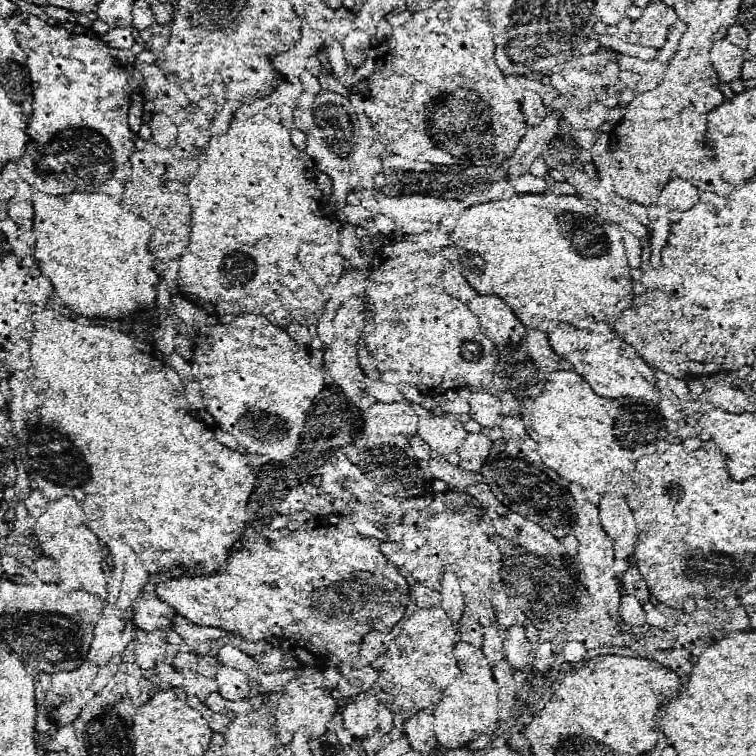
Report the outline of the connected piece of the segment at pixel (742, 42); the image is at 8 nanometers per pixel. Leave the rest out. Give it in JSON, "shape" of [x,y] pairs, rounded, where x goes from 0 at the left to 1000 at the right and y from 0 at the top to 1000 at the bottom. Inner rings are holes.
{"shape":[[[968,32],[966,40],[960,40],[960,48],[958,48],[963,56],[974,58],[976,63],[987,63],[987,50],[989,50],[989,42],[984,37],[979,37],[976,32]]]}

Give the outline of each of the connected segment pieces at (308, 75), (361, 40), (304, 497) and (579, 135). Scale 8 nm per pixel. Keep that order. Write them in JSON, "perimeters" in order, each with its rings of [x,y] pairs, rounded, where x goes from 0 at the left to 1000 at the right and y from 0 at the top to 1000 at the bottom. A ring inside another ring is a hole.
{"perimeters":[[[[399,90],[394,98],[392,98],[392,103],[397,106],[397,111],[399,111],[399,119],[402,119],[402,124],[407,124],[407,127],[413,127],[418,119],[421,119],[421,101],[415,98],[415,95],[410,95],[410,93],[405,93],[405,90]]],[[[466,37],[452,56],[452,63],[455,63],[455,71],[458,71],[458,82],[463,87],[474,90],[481,82],[481,71],[484,71],[484,63],[487,63],[484,45]]],[[[410,640],[392,643],[378,653],[373,667],[368,669],[368,677],[381,680],[381,683],[394,683],[407,672],[410,661],[415,661],[418,656],[421,656],[421,648],[415,643],[410,643]]],[[[759,172],[757,180],[762,183],[762,188],[765,188],[770,196],[778,196],[778,198],[780,198],[791,177],[788,177],[786,172]]]]}

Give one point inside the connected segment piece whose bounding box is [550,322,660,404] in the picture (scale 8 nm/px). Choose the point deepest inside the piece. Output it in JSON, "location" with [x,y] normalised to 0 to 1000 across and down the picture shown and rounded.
{"location":[808,485]}

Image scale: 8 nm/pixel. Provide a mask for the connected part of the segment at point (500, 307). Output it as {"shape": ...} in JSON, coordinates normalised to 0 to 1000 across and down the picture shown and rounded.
{"shape":[[[630,389],[619,407],[632,418],[635,437],[651,452],[685,452],[696,444],[696,431],[683,421],[680,410],[669,405],[659,392],[651,389]]]}

